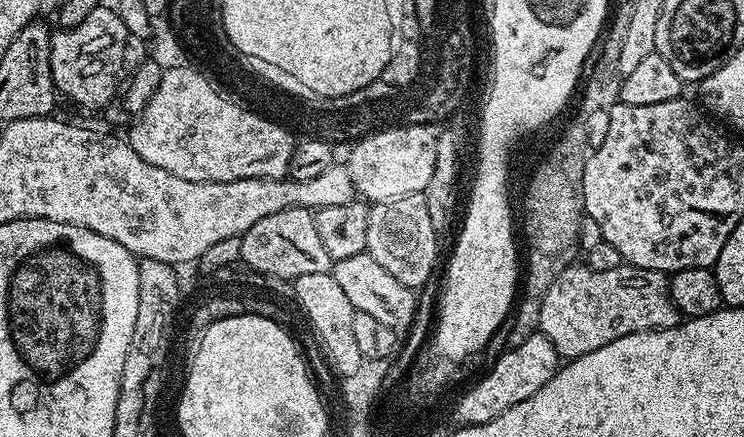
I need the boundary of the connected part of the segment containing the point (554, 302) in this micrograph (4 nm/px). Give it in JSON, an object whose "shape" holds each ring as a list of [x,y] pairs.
{"shape":[[[622,262],[614,270],[597,272],[586,266],[567,268],[556,279],[554,286],[546,290],[546,298],[542,302],[539,331],[552,343],[561,358],[570,361],[590,354],[594,350],[602,350],[602,346],[618,338],[626,338],[626,334],[651,332],[658,328],[675,328],[681,320],[680,313],[675,310],[670,301],[665,273],[635,268],[632,264]]]}

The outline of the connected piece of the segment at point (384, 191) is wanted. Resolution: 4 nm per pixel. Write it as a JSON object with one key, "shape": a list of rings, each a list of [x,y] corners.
{"shape":[[[415,122],[405,128],[385,127],[351,145],[346,175],[355,191],[368,202],[400,200],[403,196],[415,196],[428,187],[436,165],[438,137],[427,124]]]}

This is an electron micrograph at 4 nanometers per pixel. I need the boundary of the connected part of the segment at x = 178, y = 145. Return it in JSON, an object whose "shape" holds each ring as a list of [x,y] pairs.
{"shape":[[[172,68],[169,72],[167,69],[161,75],[160,86],[142,114],[144,121],[130,137],[132,149],[143,160],[150,162],[150,166],[170,170],[170,174],[178,174],[178,178],[186,178],[190,182],[222,184],[235,180],[278,180],[287,177],[294,147],[293,133],[275,120],[269,120],[267,115],[260,113],[259,116],[248,109],[251,107],[235,99],[227,100],[203,71],[192,68]]]}

